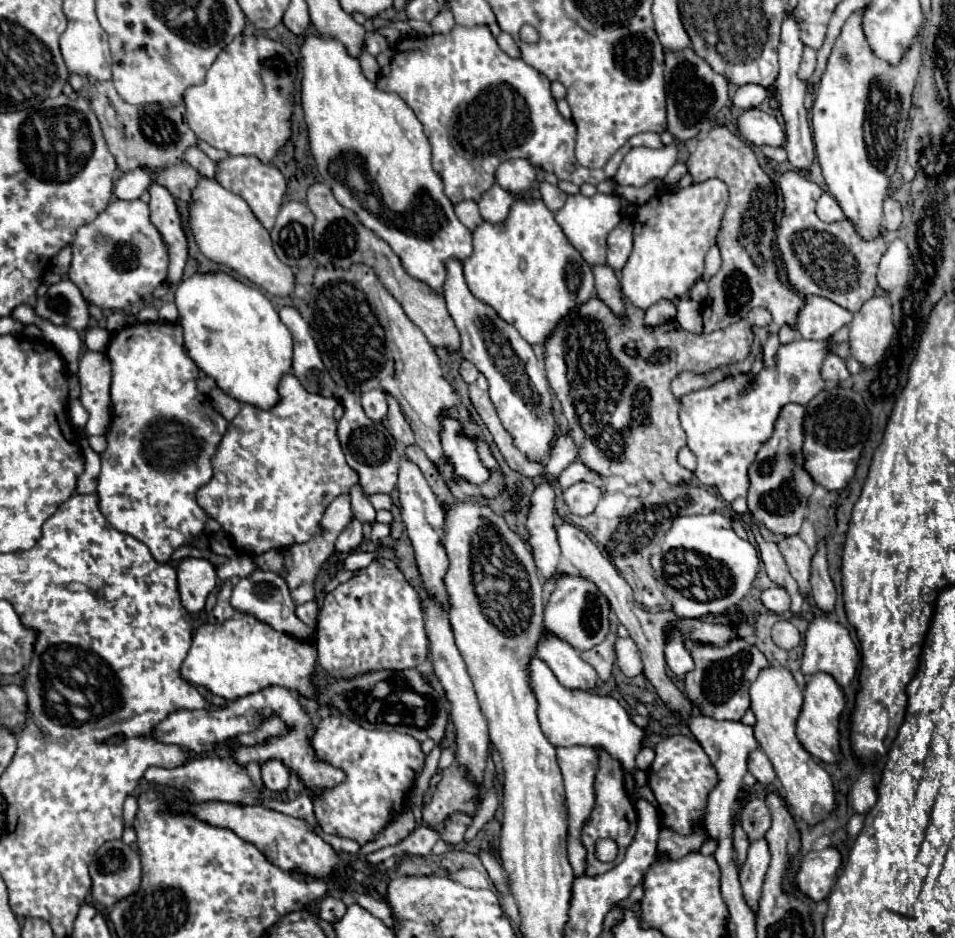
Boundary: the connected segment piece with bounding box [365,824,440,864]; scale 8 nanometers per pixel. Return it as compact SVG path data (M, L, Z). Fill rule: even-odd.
M422 824L396 846L386 847L369 854L365 858L365 863L377 864L392 856L400 857L403 853L426 856L432 852L432 848L439 838L440 835L435 829Z

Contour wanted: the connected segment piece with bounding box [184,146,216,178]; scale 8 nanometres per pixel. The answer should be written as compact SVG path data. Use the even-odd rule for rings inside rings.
M190 146L190 148L184 150L184 160L186 160L192 168L200 170L200 174L204 174L204 176L208 176L208 178L214 178L214 174L216 174L216 164L214 164L214 160L210 160L210 158L208 158L202 150L198 150L196 146Z

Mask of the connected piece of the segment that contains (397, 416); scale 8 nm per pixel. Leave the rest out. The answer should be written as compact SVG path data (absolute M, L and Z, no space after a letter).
M386 394L386 398L388 398L388 426L390 426L392 436L396 440L404 442L406 446L412 446L414 444L414 434L410 430L410 424L406 422L406 418L404 418L398 402L392 396L388 396L388 394Z

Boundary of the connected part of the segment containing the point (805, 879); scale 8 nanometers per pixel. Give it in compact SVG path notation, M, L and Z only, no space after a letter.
M836 848L808 852L794 876L794 886L804 896L818 902L828 898L828 890L832 890L838 872L840 872L840 852Z

